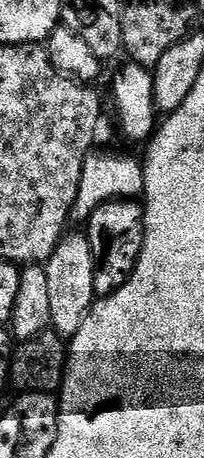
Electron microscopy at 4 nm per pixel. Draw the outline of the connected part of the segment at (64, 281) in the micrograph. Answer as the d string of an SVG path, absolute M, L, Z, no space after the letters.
M73 231L62 236L48 260L44 261L47 282L51 286L51 328L62 338L79 334L79 326L83 326L83 318L87 318L93 309L97 296L95 254L91 250L91 242L84 231Z

